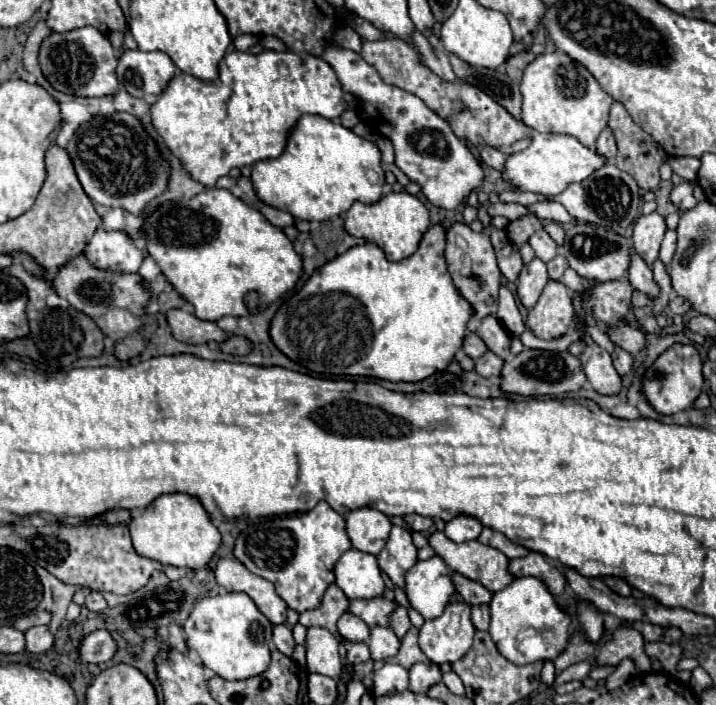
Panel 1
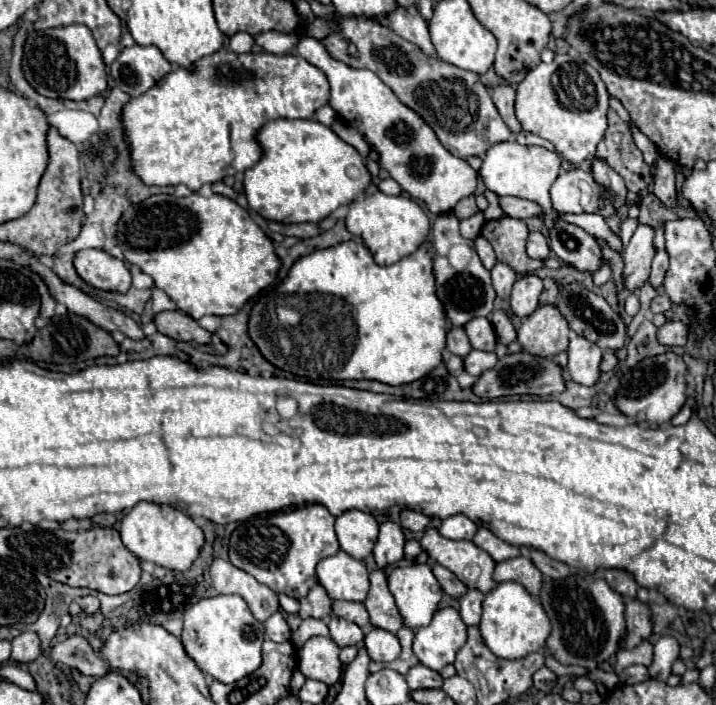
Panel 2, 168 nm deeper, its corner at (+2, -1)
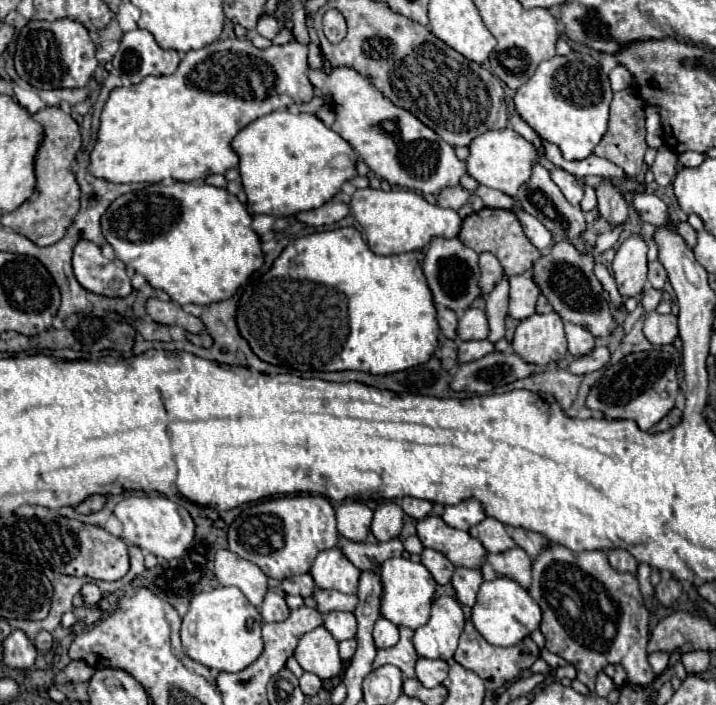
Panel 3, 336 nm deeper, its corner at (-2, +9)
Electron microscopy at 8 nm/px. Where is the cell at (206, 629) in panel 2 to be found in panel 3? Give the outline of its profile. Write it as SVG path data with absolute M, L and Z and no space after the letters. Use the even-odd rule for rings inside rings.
M214 588L210 592L200 592L190 602L190 610L182 618L182 650L192 660L208 668L220 672L240 672L250 666L264 650L260 628L260 612L246 600L246 596L242 596L238 588Z

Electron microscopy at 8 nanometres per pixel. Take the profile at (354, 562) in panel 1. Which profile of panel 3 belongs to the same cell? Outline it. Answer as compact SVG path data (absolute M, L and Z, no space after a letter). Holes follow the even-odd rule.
M338 548L322 550L310 568L310 576L314 578L316 588L338 590L344 594L356 592L358 572L360 570L354 568L354 564L350 564L350 560L346 560Z

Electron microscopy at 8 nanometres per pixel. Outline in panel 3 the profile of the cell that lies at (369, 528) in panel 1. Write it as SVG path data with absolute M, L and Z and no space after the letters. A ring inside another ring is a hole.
M346 500L336 510L336 528L338 532L354 542L364 542L370 530L372 510L356 500Z

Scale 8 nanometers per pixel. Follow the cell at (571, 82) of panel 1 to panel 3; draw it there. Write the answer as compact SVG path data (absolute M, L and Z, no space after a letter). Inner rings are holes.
M572 52L542 62L536 74L518 88L514 106L518 116L534 128L540 138L560 148L564 160L584 160L594 152L594 146L608 128L610 100L610 82L600 64L586 52Z

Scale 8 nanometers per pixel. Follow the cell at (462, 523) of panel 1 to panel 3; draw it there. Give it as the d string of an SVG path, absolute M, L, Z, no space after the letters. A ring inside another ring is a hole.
M468 498L454 506L446 506L444 514L442 514L442 520L448 526L458 528L458 530L470 530L474 524L482 522L484 518L486 518L484 506L476 498Z

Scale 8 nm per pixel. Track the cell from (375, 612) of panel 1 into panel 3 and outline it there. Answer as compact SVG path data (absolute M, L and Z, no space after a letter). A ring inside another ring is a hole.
M314 590L316 608L322 614L328 614L332 610L344 610L354 612L354 604L358 604L358 598L354 594L342 594L334 590Z

